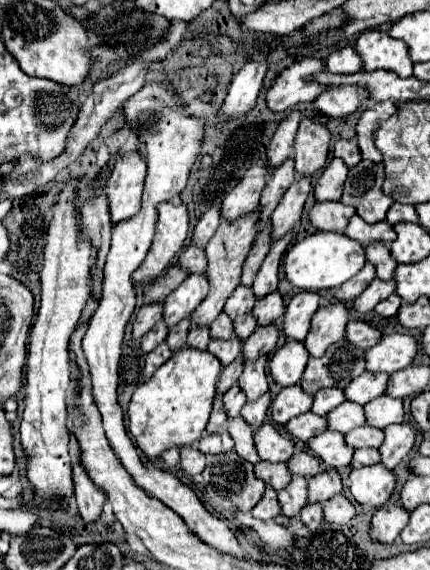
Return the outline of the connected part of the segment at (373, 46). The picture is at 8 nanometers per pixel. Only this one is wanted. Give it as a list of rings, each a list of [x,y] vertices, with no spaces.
[[[368,29],[360,33],[356,41],[356,51],[362,55],[364,69],[386,69],[394,71],[400,77],[410,77],[414,69],[414,61],[410,59],[410,51],[402,39],[394,39],[380,29]]]

